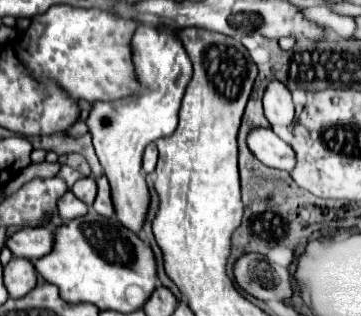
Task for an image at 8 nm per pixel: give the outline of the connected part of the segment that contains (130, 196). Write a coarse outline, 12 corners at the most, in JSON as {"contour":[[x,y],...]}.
{"contour":[[169,29],[131,37],[137,91],[85,119],[117,219],[139,233],[141,157],[169,137],[191,61]]}

